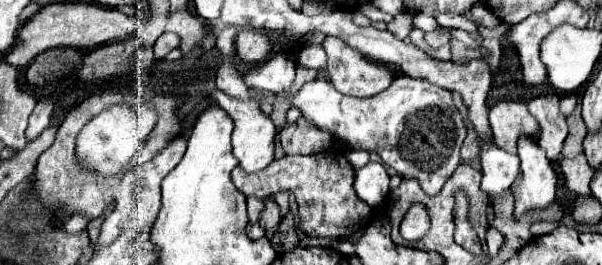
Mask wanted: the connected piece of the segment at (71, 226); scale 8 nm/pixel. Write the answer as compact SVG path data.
M75 214L69 222L67 222L67 232L79 232L79 230L85 230L89 224L89 218L83 216L83 214Z

